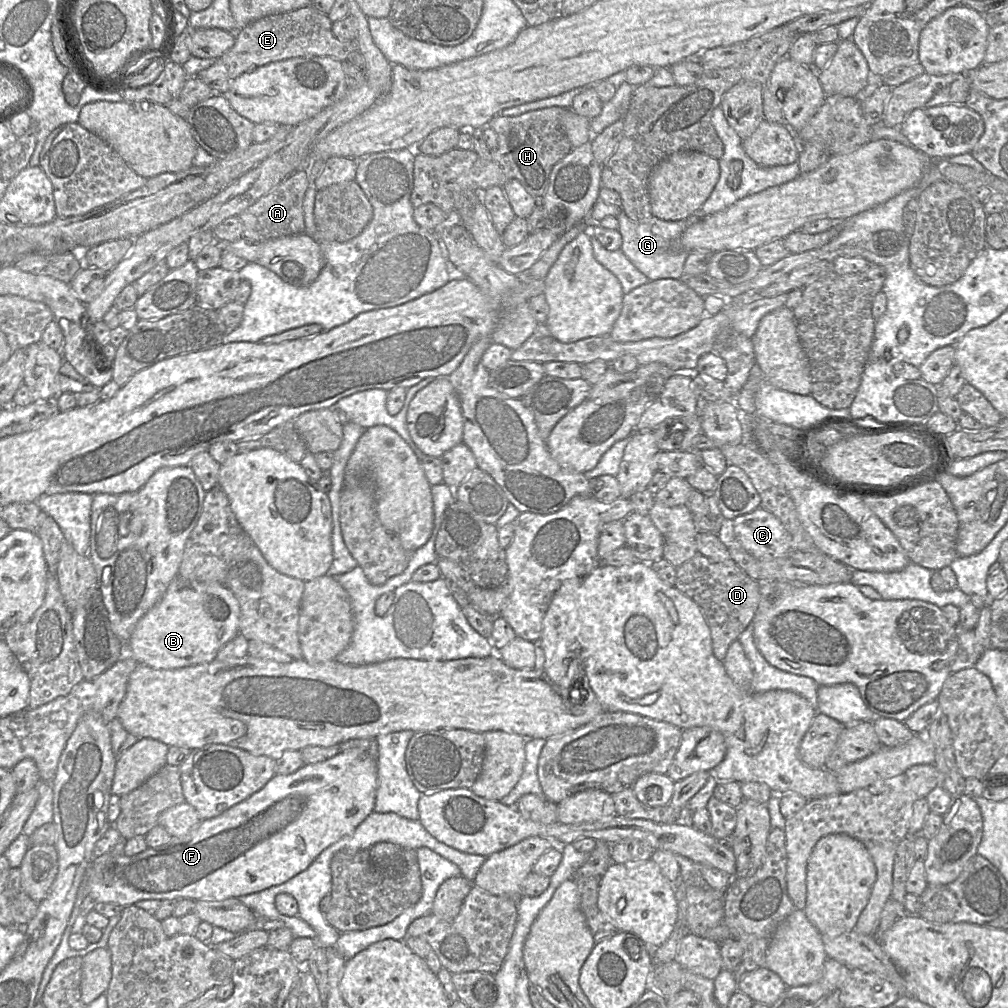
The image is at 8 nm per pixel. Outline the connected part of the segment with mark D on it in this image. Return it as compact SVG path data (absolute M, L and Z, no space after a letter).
M699 552L676 568L675 587L695 601L711 631L715 657L723 661L732 642L753 621L761 599L761 583L752 579L733 559L713 562Z

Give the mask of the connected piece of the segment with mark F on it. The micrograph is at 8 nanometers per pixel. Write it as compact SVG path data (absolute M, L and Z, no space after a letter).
M351 749L333 756L325 761L315 764L303 765L292 774L275 774L268 783L259 791L252 794L244 801L232 806L217 817L204 819L192 829L188 834L181 837L172 837L171 841L165 845L150 848L147 847L141 853L133 856L119 855L113 856L109 852L95 857L86 869L84 876L85 893L93 897L97 903L113 903L121 907L126 907L140 900L164 900L164 899L192 899L192 900L224 900L227 898L239 898L240 896L260 892L272 886L280 885L300 872L306 870L315 858L327 847L336 843L343 837L351 834L361 824L365 818L373 812L376 791L378 785L377 761L370 754L363 750Z

